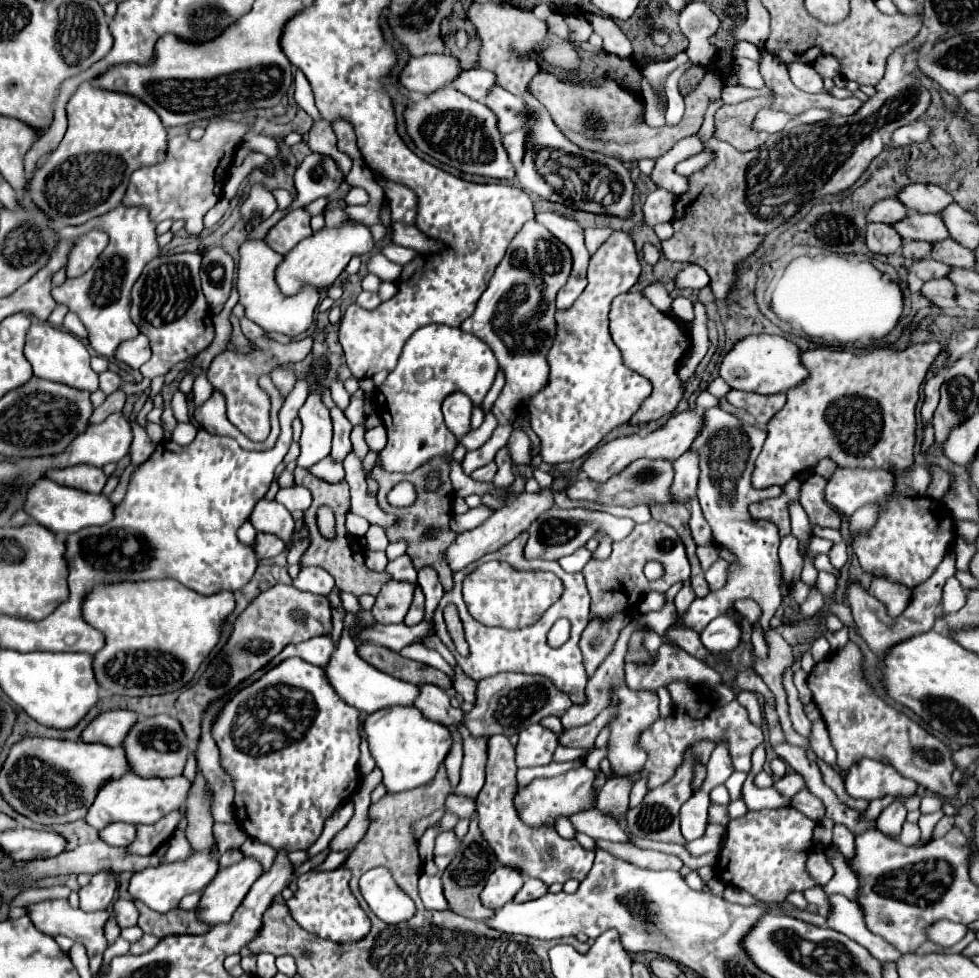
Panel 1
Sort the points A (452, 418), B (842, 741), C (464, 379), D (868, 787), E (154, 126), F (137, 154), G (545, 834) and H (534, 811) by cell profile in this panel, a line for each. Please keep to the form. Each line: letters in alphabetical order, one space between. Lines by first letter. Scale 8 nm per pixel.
A
B
C
D
E F
G
H

